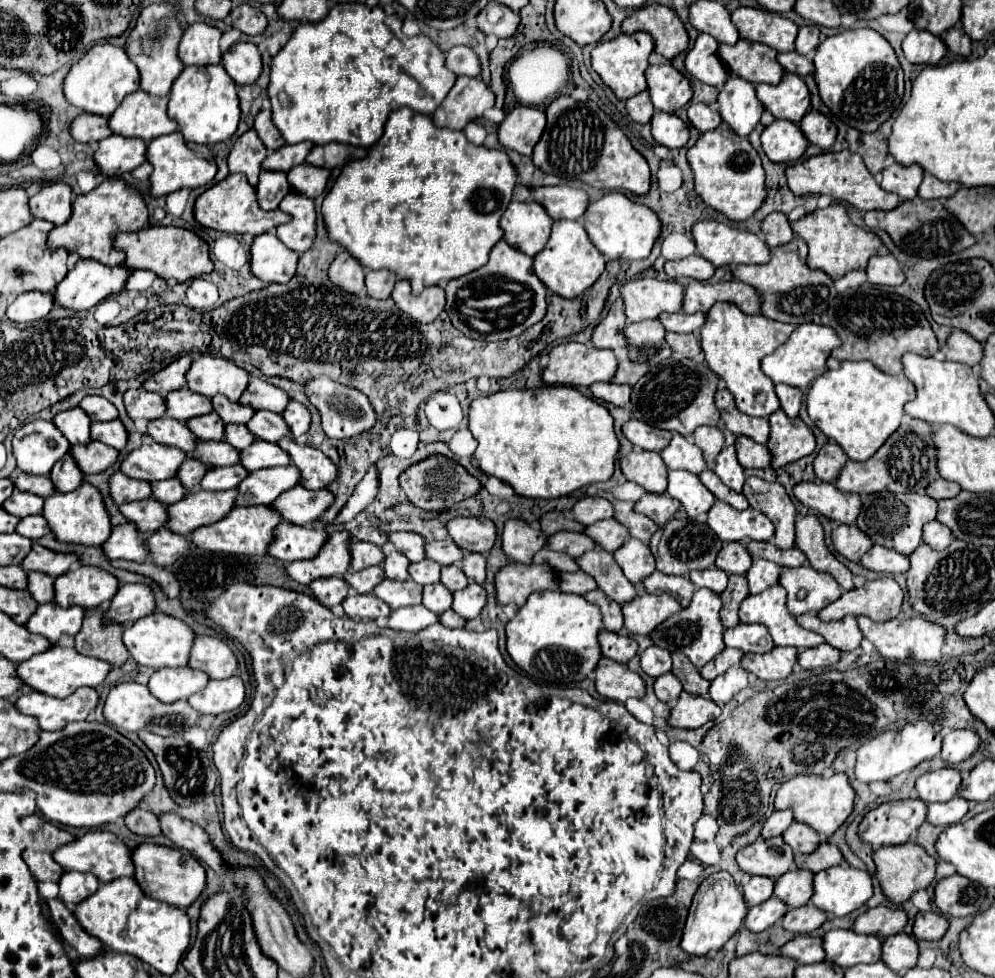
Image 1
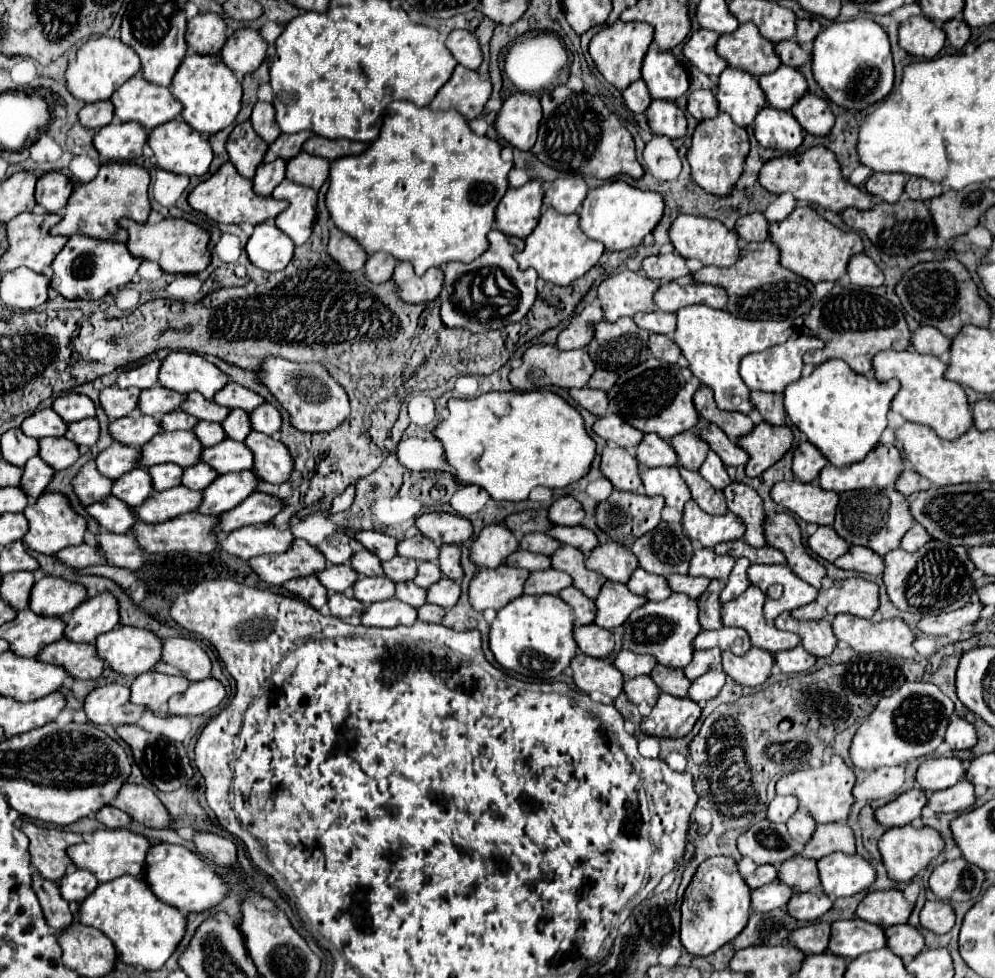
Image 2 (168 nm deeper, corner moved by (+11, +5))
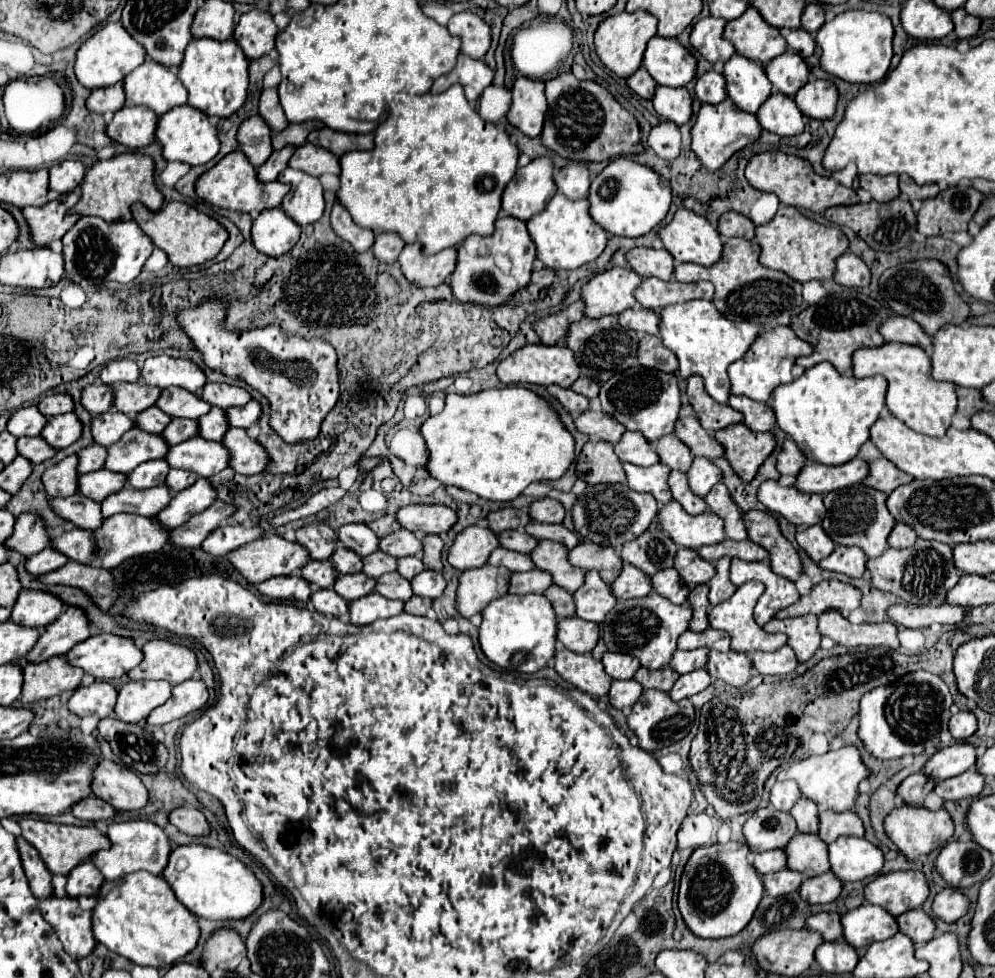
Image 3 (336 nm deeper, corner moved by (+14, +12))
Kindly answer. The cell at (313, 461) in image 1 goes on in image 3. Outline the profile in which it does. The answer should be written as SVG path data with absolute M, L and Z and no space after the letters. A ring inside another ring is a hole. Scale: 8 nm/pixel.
M228 428L224 438L222 438L222 446L226 446L226 450L230 452L230 468L238 474L260 474L260 470L266 468L266 450L262 450L262 446L258 446L258 442L254 442L252 438L246 436L244 428Z

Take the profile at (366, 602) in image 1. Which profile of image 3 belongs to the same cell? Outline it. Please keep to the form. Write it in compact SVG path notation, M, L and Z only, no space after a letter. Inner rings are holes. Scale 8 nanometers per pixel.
M326 588L326 590L316 590L312 594L312 604L316 608L316 612L324 614L324 616L342 616L348 612L348 602L342 600L334 590Z

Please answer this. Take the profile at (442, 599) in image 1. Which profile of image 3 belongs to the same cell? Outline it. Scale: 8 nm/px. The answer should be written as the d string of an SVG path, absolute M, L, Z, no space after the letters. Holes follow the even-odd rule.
M398 572L382 574L382 576L376 580L374 592L382 594L384 598L390 598L390 600L402 600L402 602L406 602L406 600L412 598L412 594L414 594L410 582L404 580Z

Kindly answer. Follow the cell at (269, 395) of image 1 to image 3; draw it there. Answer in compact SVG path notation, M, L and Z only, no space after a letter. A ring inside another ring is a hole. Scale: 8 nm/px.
M206 384L200 398L222 410L230 406L244 406L246 402L250 402L250 394L246 390L230 384Z

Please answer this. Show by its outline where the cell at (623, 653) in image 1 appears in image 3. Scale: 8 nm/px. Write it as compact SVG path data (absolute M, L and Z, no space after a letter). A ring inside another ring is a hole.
M576 616L560 618L556 624L556 640L576 654L586 654L598 642L598 624L582 622Z

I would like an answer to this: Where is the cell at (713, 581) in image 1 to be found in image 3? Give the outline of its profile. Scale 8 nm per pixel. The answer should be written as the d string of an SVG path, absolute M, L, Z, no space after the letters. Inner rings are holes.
M674 568L660 570L650 580L652 580L652 590L658 592L660 596L668 598L672 604L684 604L686 602L688 590L686 590L686 586L682 586L682 582L678 582L678 572Z

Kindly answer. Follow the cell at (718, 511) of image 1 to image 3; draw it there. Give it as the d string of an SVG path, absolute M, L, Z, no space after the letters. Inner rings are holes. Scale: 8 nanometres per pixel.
M674 500L658 512L658 526L668 538L674 540L674 544L692 550L722 542L726 538L726 534L722 534L720 518L714 518L714 514L708 512L690 516Z

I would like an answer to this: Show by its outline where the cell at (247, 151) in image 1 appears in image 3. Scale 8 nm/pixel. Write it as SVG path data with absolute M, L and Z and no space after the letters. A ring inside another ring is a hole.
M250 116L242 122L238 130L238 142L248 160L258 168L262 166L272 154L272 130L260 116Z

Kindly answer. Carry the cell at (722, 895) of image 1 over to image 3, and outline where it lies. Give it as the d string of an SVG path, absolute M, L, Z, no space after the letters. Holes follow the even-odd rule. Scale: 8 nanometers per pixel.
M744 842L712 844L696 848L682 872L678 890L678 908L686 926L700 938L734 936L752 920L762 896L764 884L760 874L748 860Z

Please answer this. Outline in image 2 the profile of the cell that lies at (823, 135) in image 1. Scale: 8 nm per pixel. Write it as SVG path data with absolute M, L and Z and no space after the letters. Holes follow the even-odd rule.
M811 93L801 97L801 101L793 105L791 113L795 115L795 119L799 121L805 133L811 133L817 137L825 137L833 129L833 123L835 123L835 117L829 105L821 97L811 95Z

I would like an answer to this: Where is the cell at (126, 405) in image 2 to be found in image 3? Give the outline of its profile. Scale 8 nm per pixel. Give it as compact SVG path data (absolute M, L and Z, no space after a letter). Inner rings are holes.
M94 382L82 390L82 400L80 404L90 412L90 414L102 414L110 410L110 386L102 386L102 382Z

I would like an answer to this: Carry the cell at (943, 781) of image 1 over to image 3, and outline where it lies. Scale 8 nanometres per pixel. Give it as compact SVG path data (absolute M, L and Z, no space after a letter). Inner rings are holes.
M958 742L938 750L924 766L924 772L936 780L946 780L966 772L976 762L976 746L972 742Z

